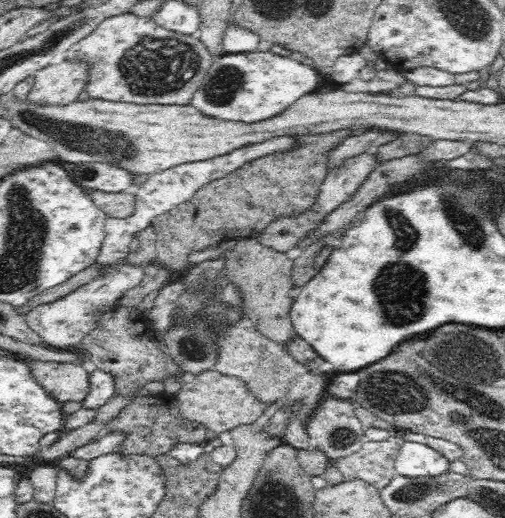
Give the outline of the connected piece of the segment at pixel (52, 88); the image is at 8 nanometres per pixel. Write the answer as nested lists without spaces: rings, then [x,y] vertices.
[[[63,59],[59,63],[47,64],[34,73],[34,84],[26,99],[33,103],[50,103],[51,105],[65,105],[79,99],[91,75],[91,65],[85,61]]]

